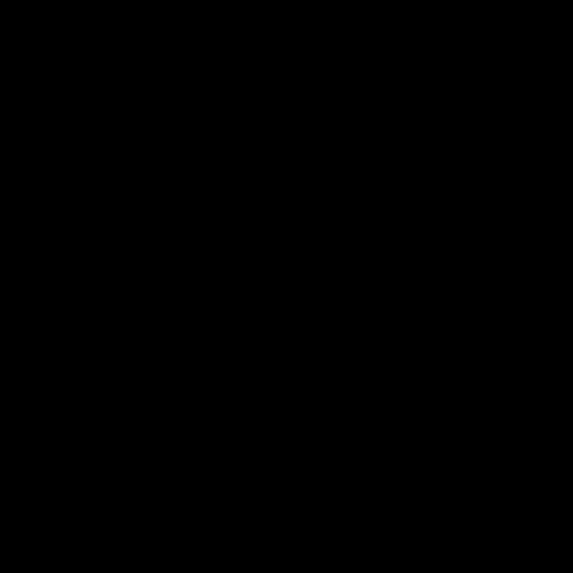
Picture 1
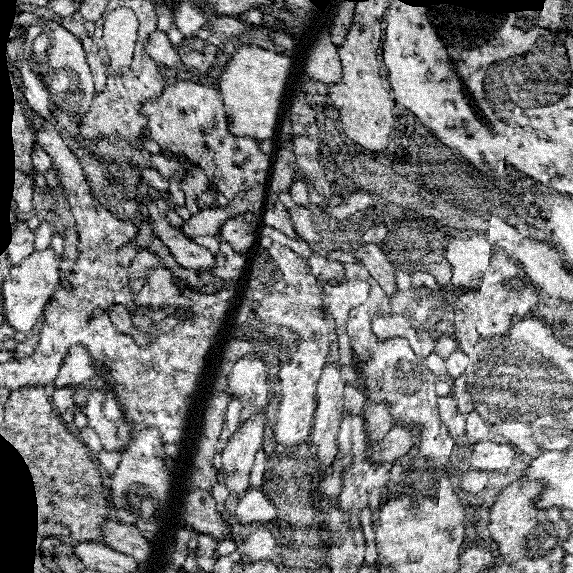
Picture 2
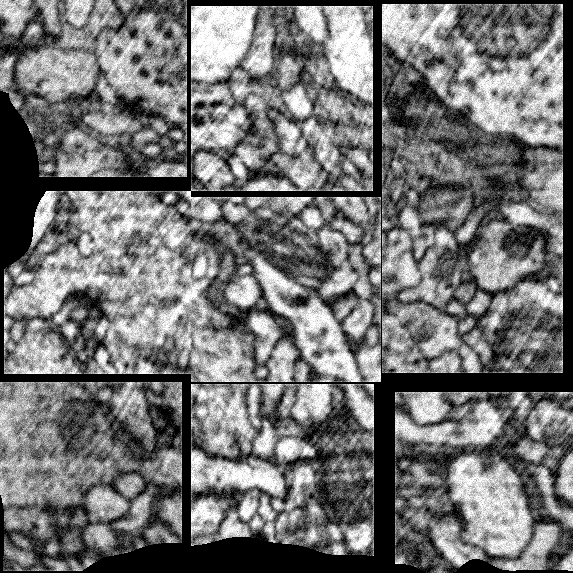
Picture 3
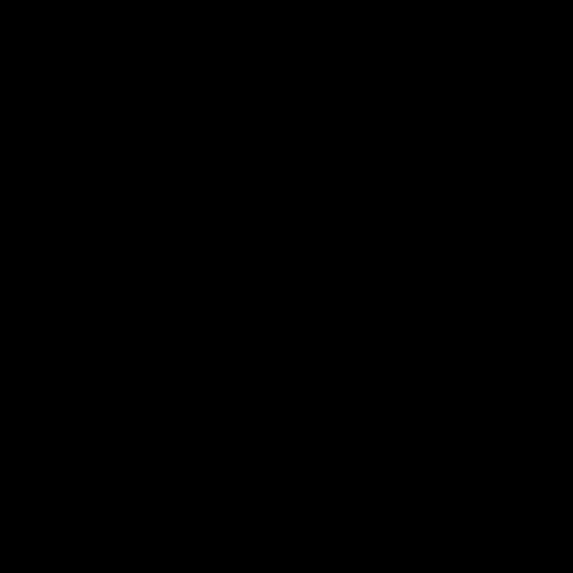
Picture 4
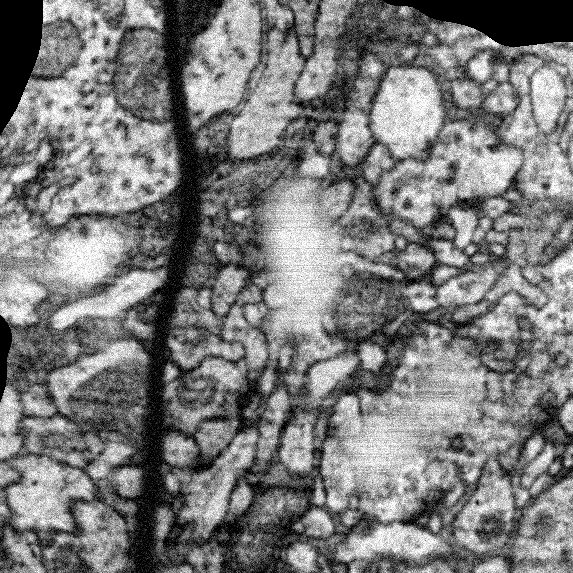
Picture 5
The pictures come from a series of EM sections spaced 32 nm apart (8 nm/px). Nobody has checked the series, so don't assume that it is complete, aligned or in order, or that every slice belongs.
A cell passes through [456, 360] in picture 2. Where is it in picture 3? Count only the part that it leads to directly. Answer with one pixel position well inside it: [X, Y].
[479, 305]

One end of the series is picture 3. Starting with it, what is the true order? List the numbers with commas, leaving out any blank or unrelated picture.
3, 5, 2

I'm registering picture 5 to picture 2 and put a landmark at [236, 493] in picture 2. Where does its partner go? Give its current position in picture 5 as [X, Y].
[336, 515]

